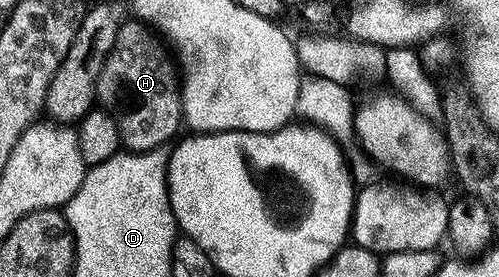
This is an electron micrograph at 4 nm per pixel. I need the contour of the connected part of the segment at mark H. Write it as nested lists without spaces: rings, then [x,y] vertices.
[[[130,19],[120,27],[116,43],[107,55],[98,76],[97,100],[117,117],[122,132],[122,143],[127,150],[148,153],[151,149],[163,148],[167,144],[165,141],[173,142],[179,136],[178,128],[183,128],[184,125],[180,69],[163,38],[151,26],[137,19]]]

